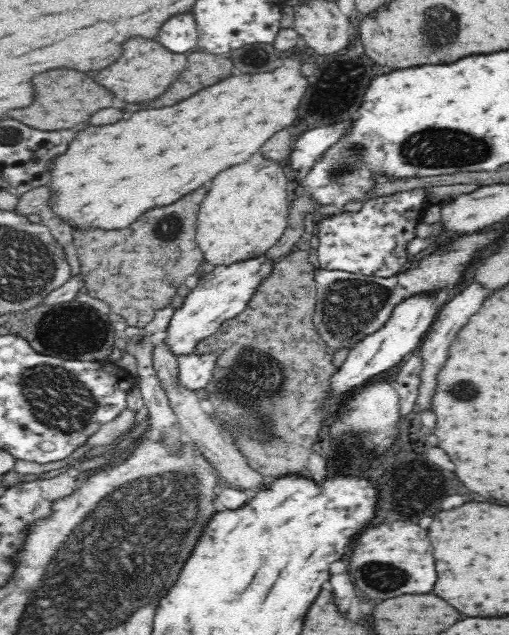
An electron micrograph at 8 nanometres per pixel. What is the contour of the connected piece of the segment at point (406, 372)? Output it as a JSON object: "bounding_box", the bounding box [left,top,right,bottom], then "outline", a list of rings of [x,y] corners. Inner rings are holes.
{"bounding_box":[396,357,422,418],"outline":[[[406,357],[396,378],[396,389],[399,392],[399,415],[406,418],[414,410],[420,384],[419,370],[422,360],[417,357]]]}

